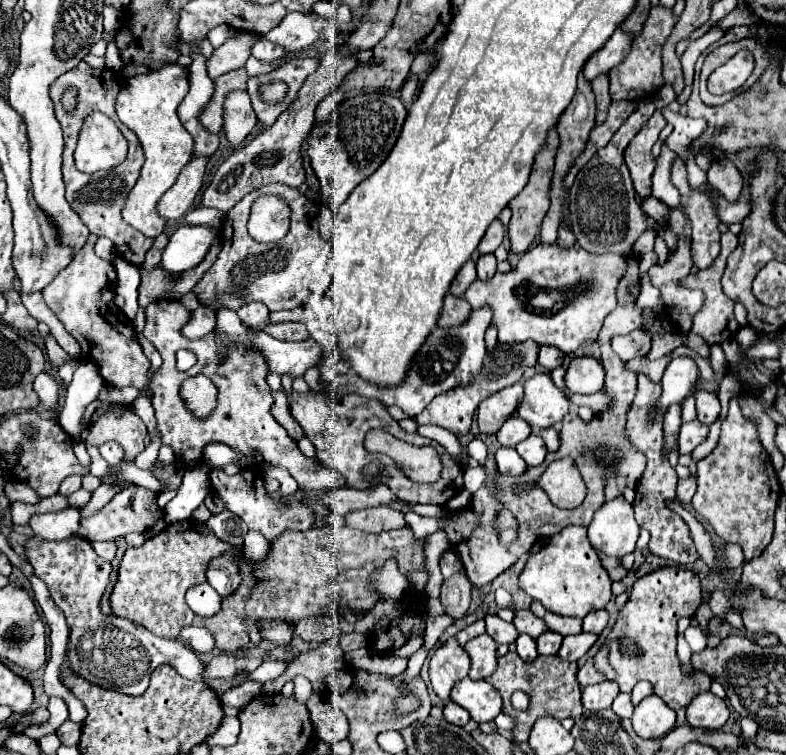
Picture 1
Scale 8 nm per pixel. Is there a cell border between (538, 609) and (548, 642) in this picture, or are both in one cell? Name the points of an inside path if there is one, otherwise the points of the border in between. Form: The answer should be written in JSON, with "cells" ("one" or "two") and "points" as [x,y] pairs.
{"cells":"two","points":[[549,629],[553,630],[554,632],[557,632],[559,635],[562,635],[563,637]]}

